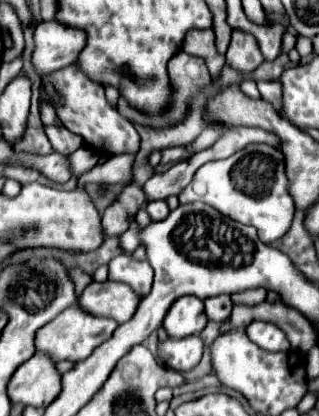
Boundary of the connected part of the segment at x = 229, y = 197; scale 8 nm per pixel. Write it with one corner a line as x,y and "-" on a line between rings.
250,143
250,147
244,147
226,159
204,163
204,167
194,173
192,183
184,187
178,199
180,203
204,201
222,215
256,227
260,241
272,243
288,231
296,211
288,185
290,181
286,175
282,149
266,143

